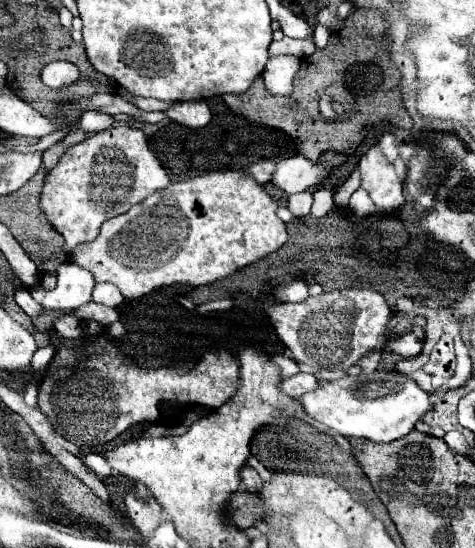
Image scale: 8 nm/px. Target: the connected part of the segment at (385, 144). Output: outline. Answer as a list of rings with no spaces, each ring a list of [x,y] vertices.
[[[385,134],[379,142],[379,148],[383,150],[383,154],[389,158],[389,162],[393,162],[397,158],[397,148],[395,148],[395,138],[393,134]]]

